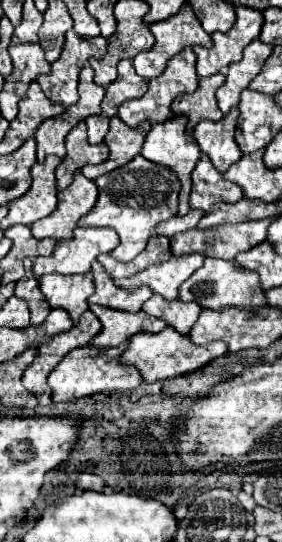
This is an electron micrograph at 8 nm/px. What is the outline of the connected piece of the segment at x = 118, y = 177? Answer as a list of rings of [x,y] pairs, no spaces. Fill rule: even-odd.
[[[136,155],[128,165],[98,177],[98,201],[96,205],[78,221],[78,227],[110,227],[118,233],[120,245],[110,253],[120,263],[132,261],[140,251],[146,249],[148,239],[154,233],[154,227],[162,221],[168,221],[178,211],[178,191],[180,183],[170,169],[146,161],[142,155]]]

